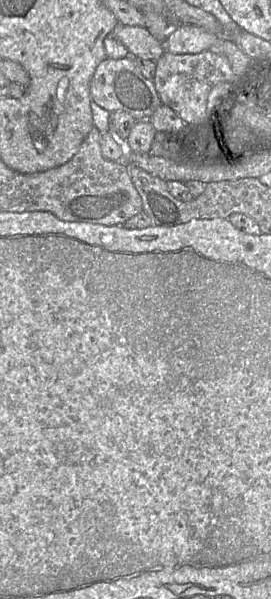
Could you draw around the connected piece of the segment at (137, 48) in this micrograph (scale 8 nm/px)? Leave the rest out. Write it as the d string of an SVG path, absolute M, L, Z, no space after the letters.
M118 24L114 32L134 59L157 62L166 52L164 43L154 37L146 27Z

